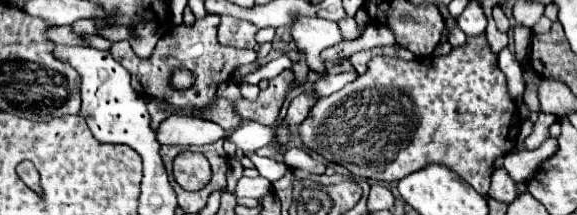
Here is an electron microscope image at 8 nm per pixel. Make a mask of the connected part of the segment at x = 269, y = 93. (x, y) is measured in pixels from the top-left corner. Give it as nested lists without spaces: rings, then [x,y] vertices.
[[[290,69],[282,71],[278,77],[270,81],[268,89],[260,91],[256,101],[248,101],[248,99],[236,101],[236,111],[242,115],[244,121],[252,119],[252,121],[260,121],[262,125],[274,125],[282,111],[292,79],[294,79],[294,73]]]

